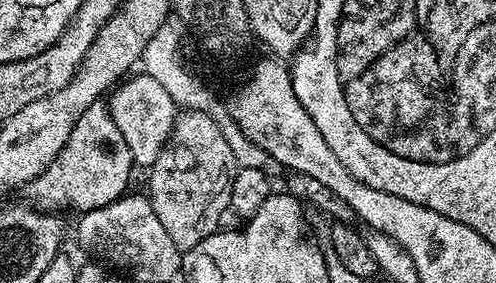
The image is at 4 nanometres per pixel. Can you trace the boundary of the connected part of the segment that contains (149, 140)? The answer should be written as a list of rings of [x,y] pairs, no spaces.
[[[143,71],[135,72],[127,76],[109,94],[108,108],[112,115],[112,123],[120,127],[120,135],[124,135],[124,143],[128,143],[128,151],[132,155],[135,166],[154,165],[160,151],[166,146],[171,131],[174,130],[174,118],[180,112],[172,97],[164,91],[163,84],[158,83]]]

